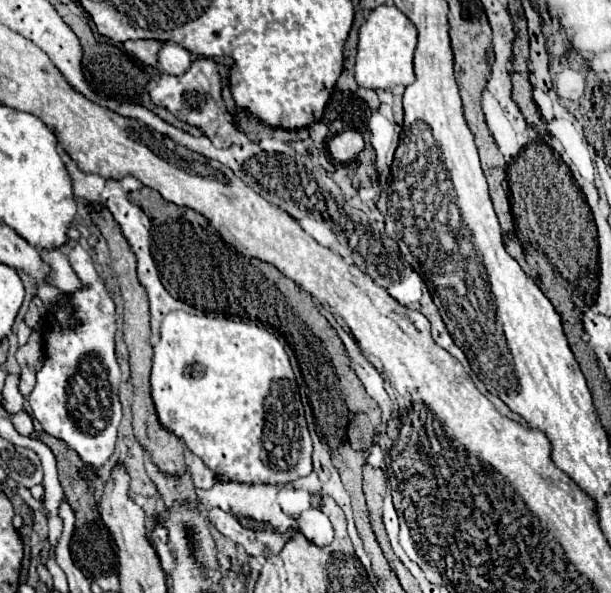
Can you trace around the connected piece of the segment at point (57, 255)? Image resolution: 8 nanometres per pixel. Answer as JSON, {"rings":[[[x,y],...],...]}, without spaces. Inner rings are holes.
{"rings":[[[54,249],[54,251],[40,251],[42,259],[50,265],[52,269],[52,283],[62,289],[64,293],[74,293],[78,289],[86,289],[86,285],[82,285],[82,281],[78,281],[78,275],[74,273],[72,265],[68,263],[68,257],[62,249]]]}

